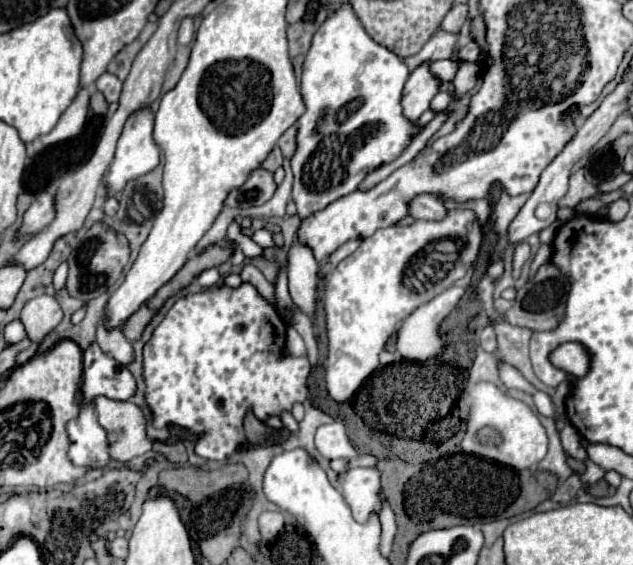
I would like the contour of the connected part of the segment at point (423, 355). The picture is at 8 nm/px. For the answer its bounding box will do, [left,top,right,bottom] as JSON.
[395,285,463,361]

